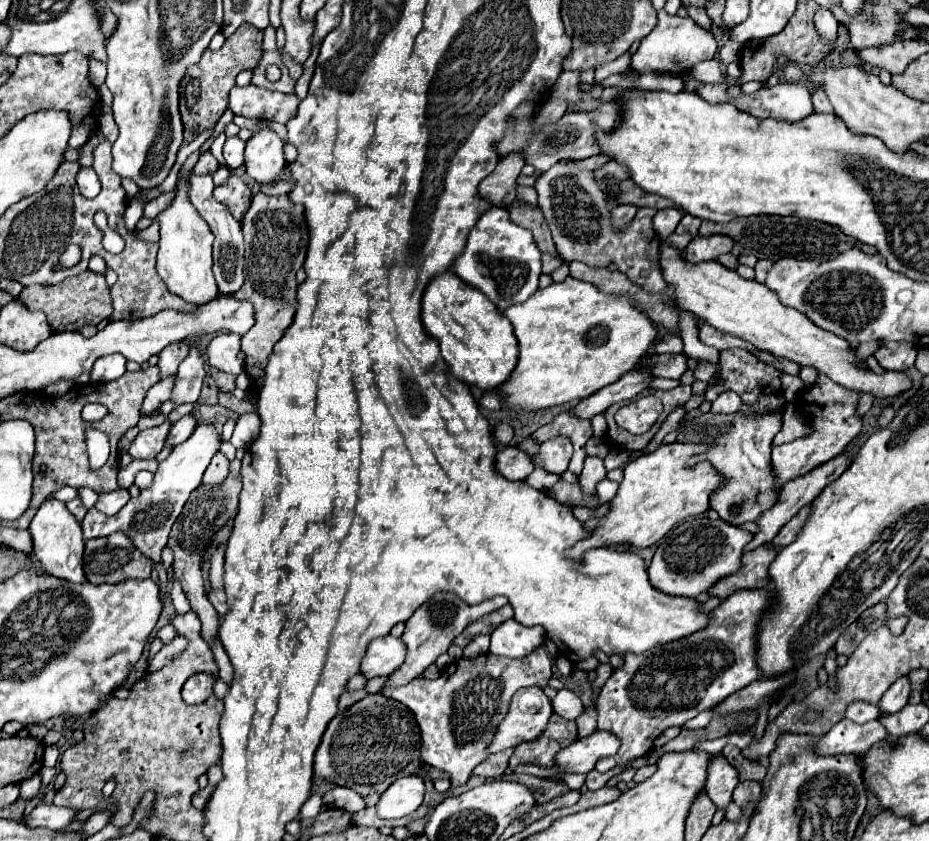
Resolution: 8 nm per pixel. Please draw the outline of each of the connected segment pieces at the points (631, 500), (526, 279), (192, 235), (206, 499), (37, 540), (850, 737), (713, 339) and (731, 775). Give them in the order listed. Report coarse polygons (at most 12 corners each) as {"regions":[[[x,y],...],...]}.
{"regions":[[[663,444],[629,462],[609,512],[567,548],[647,548],[709,510],[723,480],[685,468],[703,444]],[[493,206],[451,268],[503,312],[539,288],[531,232]],[[187,180],[157,216],[157,274],[171,294],[207,304],[211,228],[187,200]],[[241,460],[223,486],[199,486],[171,528],[173,574],[209,646],[219,614],[205,596],[201,552],[237,510]],[[47,500],[31,520],[41,568],[87,582],[81,526],[65,502]],[[847,718],[821,736],[819,754],[865,754],[887,736],[879,720]],[[697,318],[699,340],[721,350],[741,348],[755,352],[757,348],[745,340],[715,330]],[[721,754],[711,760],[707,796],[719,810],[731,802],[737,770]]]}

